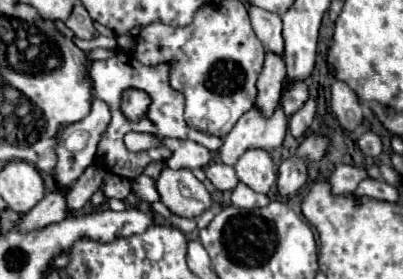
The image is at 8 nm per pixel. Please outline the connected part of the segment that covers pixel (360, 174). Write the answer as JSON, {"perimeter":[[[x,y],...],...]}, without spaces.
{"perimeter":[[[340,164],[332,172],[332,176],[328,178],[328,184],[332,188],[332,194],[350,196],[354,192],[354,188],[358,186],[358,182],[364,180],[364,178],[376,178],[378,180],[380,178],[378,166],[362,170],[362,168],[354,168],[354,166],[348,166],[348,164]]]}

